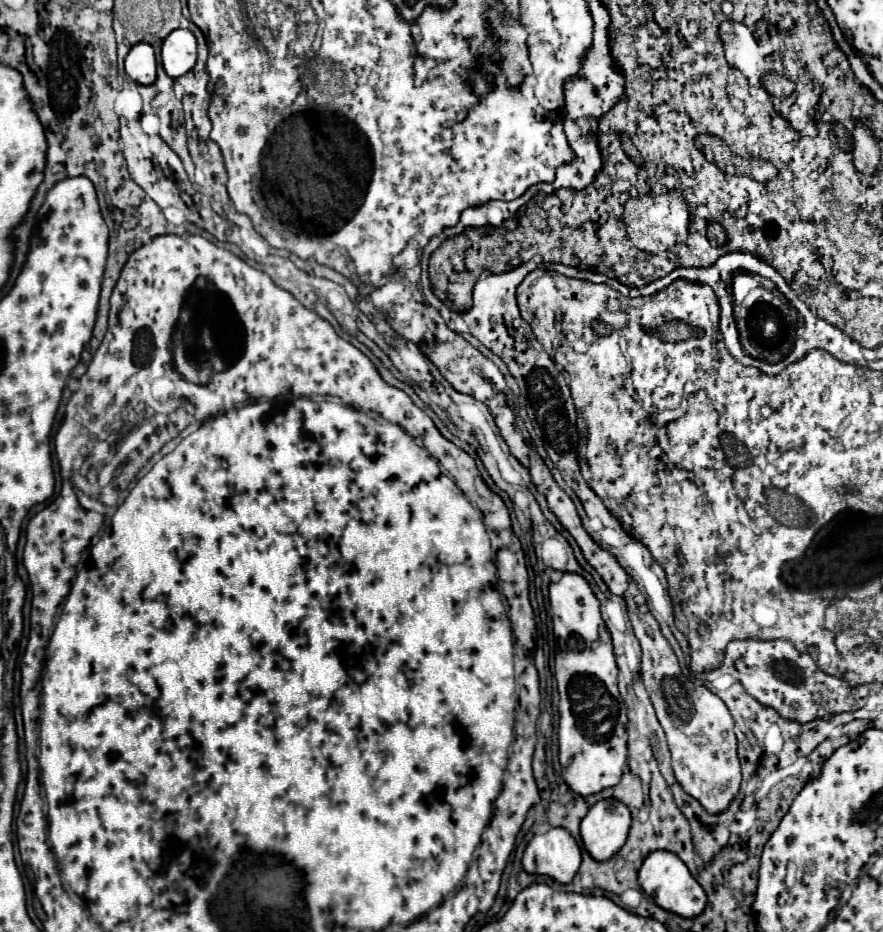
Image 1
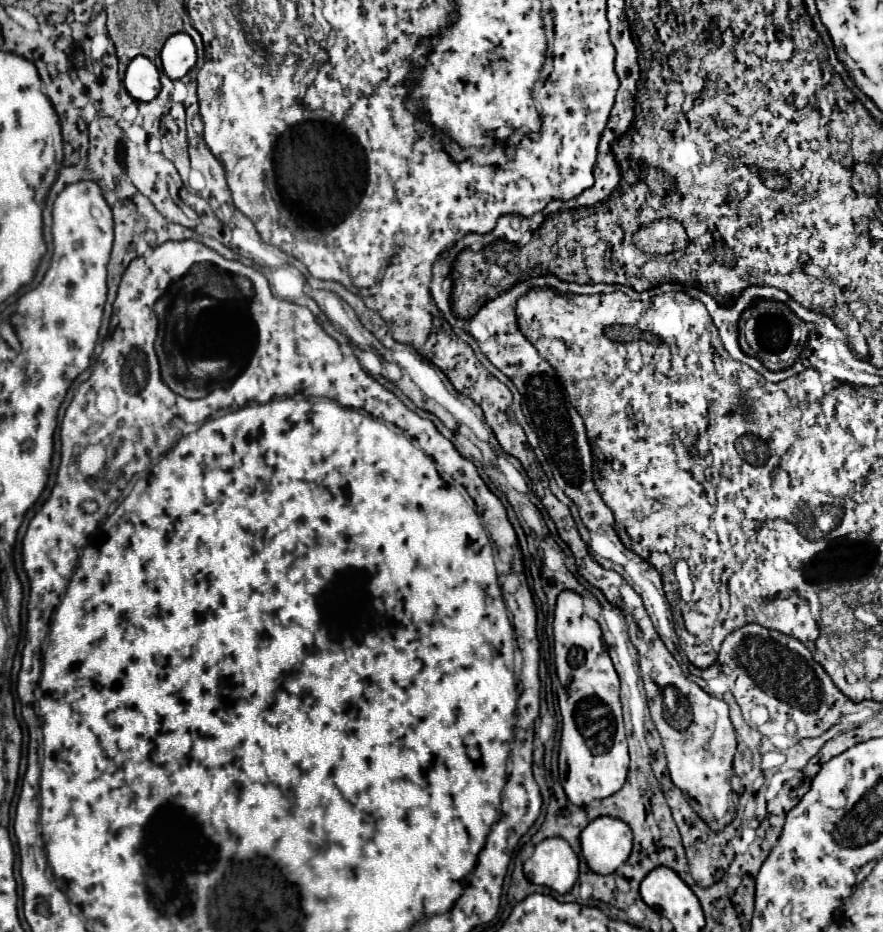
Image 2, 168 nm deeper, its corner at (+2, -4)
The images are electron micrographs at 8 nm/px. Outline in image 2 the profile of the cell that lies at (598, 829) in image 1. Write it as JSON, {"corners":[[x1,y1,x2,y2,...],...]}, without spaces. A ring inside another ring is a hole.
{"corners":[[614,817,594,819,580,835,582,855,598,875,614,873,632,853,630,827]]}

